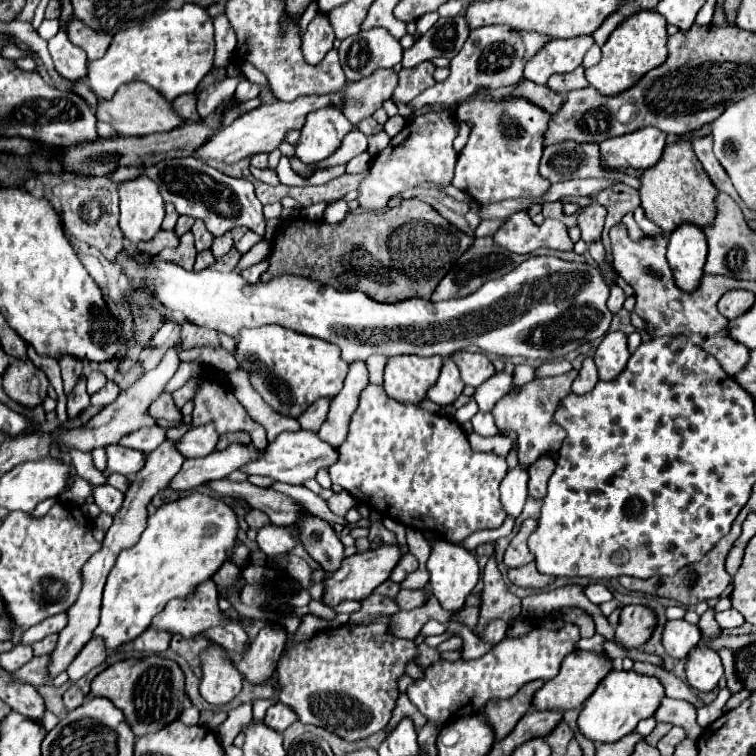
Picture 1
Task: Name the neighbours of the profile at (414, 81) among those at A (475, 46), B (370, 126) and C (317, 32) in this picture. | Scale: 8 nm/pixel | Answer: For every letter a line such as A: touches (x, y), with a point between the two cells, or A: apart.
A: touches (421, 93)
B: apart
C: apart

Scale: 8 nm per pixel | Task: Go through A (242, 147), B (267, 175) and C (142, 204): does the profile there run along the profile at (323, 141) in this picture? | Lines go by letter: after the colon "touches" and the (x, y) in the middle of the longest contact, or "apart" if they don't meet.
A: touches (316, 110)
B: apart
C: apart

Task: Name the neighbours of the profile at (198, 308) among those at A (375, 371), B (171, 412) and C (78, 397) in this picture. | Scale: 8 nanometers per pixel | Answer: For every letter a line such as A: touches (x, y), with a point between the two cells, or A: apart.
A: touches (376, 354)
B: apart
C: apart

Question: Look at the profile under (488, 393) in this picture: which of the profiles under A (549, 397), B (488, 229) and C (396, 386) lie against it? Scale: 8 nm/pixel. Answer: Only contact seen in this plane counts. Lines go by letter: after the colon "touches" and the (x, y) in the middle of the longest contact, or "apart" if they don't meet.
A: touches (497, 401)
B: apart
C: apart

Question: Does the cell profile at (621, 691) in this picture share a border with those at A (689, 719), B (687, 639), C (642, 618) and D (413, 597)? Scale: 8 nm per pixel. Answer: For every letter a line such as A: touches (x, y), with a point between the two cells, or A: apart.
A: touches (659, 706)
B: apart
C: apart
D: apart

